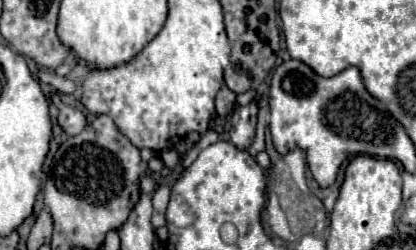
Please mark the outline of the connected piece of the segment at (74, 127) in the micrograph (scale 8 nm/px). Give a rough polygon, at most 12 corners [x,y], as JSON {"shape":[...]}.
{"shape":[[60,106],[58,124],[70,136],[82,132],[86,116],[78,108]]}

